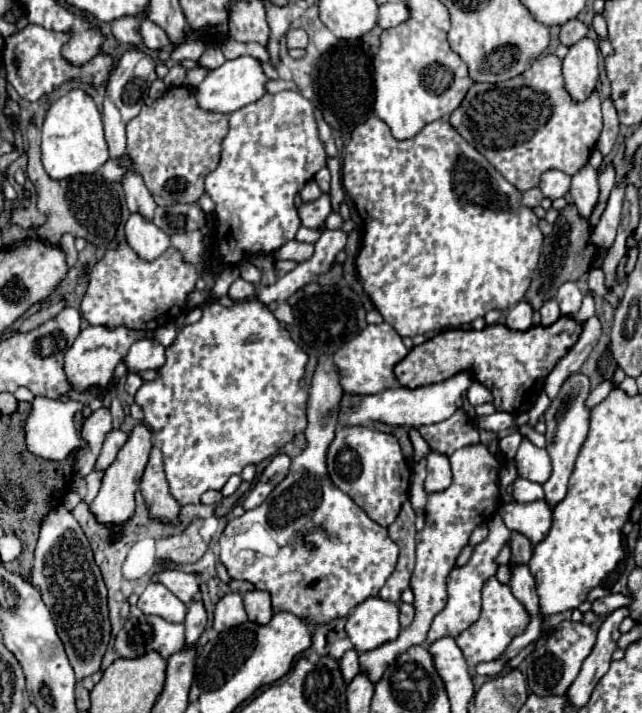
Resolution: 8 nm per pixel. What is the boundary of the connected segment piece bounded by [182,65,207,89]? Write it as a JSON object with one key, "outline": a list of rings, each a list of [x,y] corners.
{"outline":[[[201,65],[189,70],[182,85],[189,87],[189,89],[195,89],[203,81],[205,73],[207,73],[207,69]]]}

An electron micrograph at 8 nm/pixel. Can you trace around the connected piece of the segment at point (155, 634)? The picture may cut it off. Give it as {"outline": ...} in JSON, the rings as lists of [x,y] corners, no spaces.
{"outline":[[[155,615],[129,617],[115,637],[115,653],[123,659],[135,659],[149,651],[157,651],[163,659],[183,649],[183,623],[167,623]]]}

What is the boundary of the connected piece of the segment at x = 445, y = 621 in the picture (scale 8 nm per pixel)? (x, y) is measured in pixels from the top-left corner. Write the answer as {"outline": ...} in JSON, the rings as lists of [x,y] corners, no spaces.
{"outline":[[[493,513],[493,517],[487,521],[487,529],[489,535],[485,537],[485,541],[481,541],[479,545],[475,545],[475,551],[471,555],[471,559],[463,565],[463,567],[453,567],[449,577],[447,577],[447,605],[441,613],[435,615],[429,635],[427,635],[427,645],[441,639],[441,637],[457,637],[459,633],[463,633],[465,629],[469,629],[477,617],[481,615],[481,589],[485,585],[485,581],[489,581],[491,577],[495,577],[497,573],[497,555],[501,551],[501,547],[507,543],[507,539],[511,537],[511,531],[507,529],[507,525],[503,523],[499,513]]]}

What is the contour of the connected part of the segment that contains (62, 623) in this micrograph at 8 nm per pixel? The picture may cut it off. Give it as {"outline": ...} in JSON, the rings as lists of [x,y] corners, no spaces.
{"outline":[[[63,505],[51,511],[41,523],[39,541],[35,547],[35,565],[29,575],[29,583],[41,591],[41,599],[53,615],[59,639],[65,645],[77,681],[99,671],[111,637],[107,587],[93,561],[93,553],[83,529]]]}

